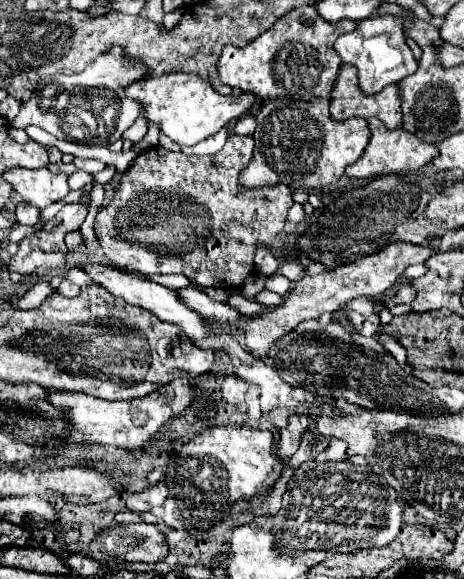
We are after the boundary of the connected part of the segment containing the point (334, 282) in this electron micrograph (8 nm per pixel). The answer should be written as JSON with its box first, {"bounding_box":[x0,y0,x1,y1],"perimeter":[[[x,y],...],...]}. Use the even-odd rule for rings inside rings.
{"bounding_box":[243,241,433,359],"perimeter":[[[397,241],[355,263],[341,265],[333,271],[325,271],[315,277],[311,277],[311,275],[301,277],[295,283],[295,287],[287,291],[287,295],[283,297],[283,303],[279,307],[265,309],[261,315],[257,315],[255,319],[251,319],[243,325],[247,351],[257,359],[265,359],[269,353],[269,345],[275,343],[277,339],[281,339],[283,335],[291,333],[301,321],[319,319],[323,313],[333,313],[333,311],[341,309],[345,303],[349,303],[351,299],[361,297],[361,295],[365,295],[365,297],[383,295],[385,291],[395,287],[397,279],[409,265],[425,263],[429,259],[429,255],[433,255],[433,251],[427,245],[411,245],[411,243]]]}

